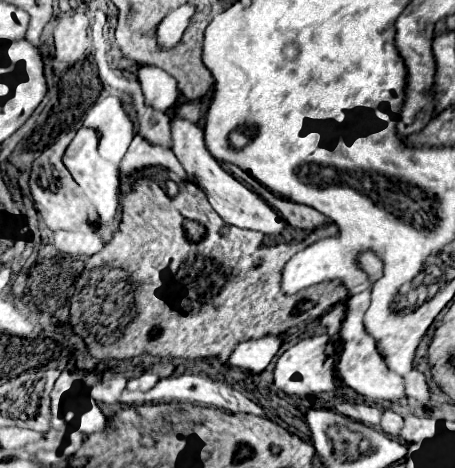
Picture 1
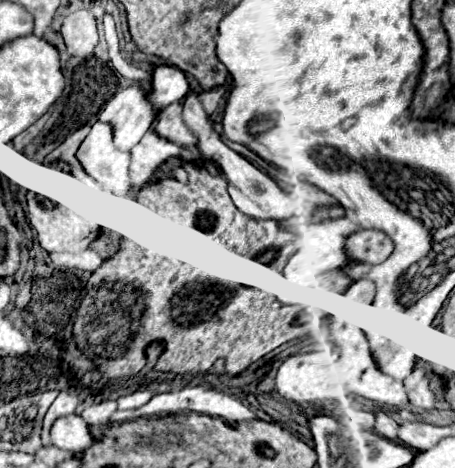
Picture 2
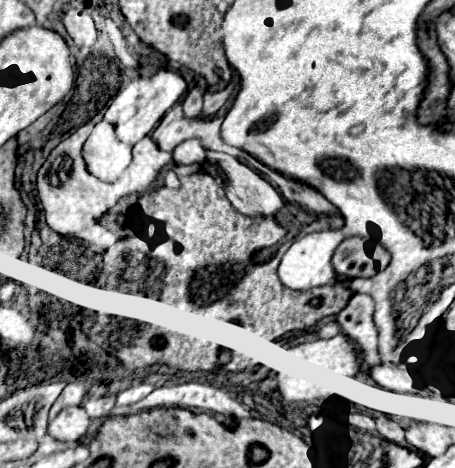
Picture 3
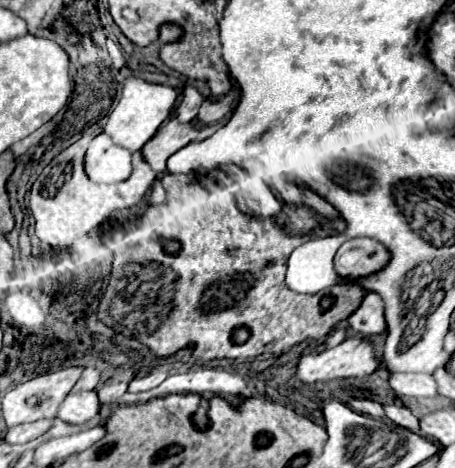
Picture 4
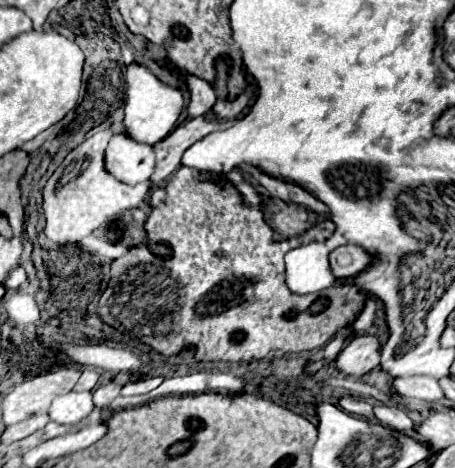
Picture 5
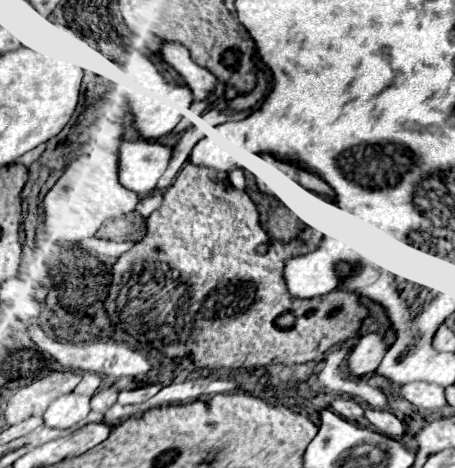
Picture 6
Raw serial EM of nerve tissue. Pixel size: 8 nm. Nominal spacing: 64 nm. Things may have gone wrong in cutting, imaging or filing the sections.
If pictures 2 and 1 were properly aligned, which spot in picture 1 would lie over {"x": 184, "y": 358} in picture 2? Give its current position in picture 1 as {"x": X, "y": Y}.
{"x": 187, "y": 344}

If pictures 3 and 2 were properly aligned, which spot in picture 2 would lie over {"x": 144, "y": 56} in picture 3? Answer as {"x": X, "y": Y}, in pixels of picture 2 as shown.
{"x": 147, "y": 59}

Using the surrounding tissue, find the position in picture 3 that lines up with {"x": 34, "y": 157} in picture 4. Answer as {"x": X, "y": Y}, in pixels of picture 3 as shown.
{"x": 45, "y": 145}

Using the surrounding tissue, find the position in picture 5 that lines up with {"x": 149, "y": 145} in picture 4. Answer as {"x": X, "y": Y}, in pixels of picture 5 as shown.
{"x": 156, "y": 143}

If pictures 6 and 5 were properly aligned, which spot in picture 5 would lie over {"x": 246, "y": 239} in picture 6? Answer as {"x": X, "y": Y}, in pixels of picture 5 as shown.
{"x": 249, "y": 237}

